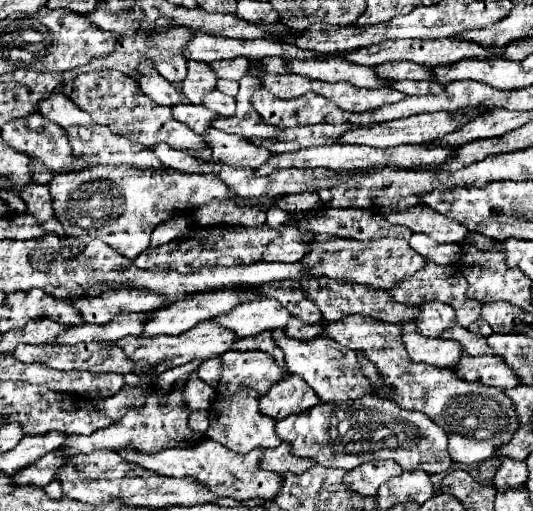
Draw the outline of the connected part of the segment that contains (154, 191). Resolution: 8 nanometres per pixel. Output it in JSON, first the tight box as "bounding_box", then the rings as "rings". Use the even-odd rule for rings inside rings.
{"bounding_box":[49,165,233,259],"rings":[[[97,165],[83,171],[55,175],[49,189],[55,203],[57,219],[69,235],[73,255],[79,253],[81,245],[77,243],[81,243],[81,233],[85,231],[83,243],[87,243],[87,235],[91,239],[101,239],[103,243],[115,247],[115,251],[119,251],[121,255],[129,255],[129,259],[135,259],[139,251],[145,251],[149,247],[151,231],[159,223],[171,219],[177,211],[197,209],[211,199],[233,197],[231,191],[213,175],[185,175],[173,169],[139,171],[129,165]],[[147,185],[155,187],[151,187],[149,191]],[[83,215],[95,219],[91,221],[91,227],[79,225]]]}

